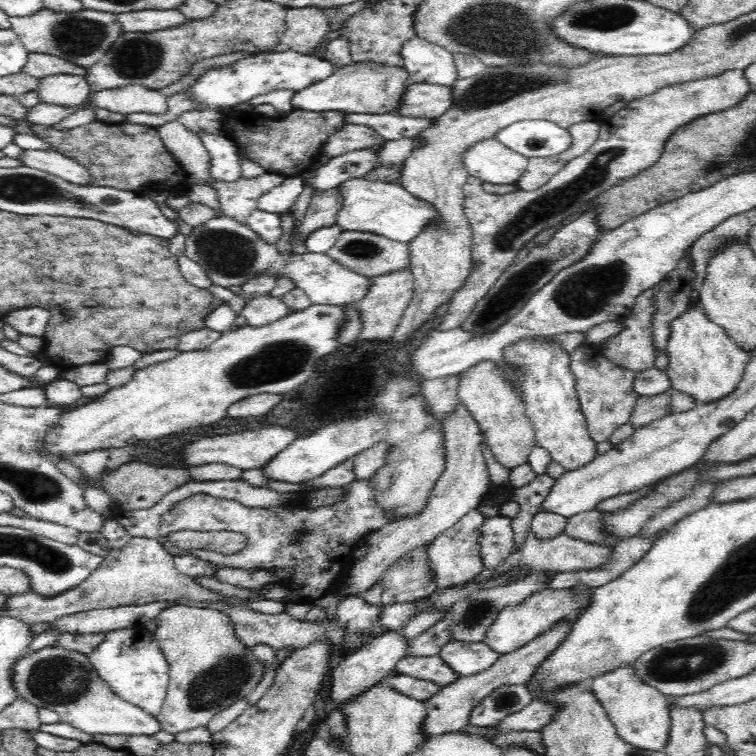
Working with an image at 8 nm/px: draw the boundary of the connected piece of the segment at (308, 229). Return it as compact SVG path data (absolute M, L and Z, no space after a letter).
M338 188L316 193L310 202L306 216L302 220L297 232L297 240L305 242L320 228L334 226L337 222L337 213L343 208L344 197L340 197Z

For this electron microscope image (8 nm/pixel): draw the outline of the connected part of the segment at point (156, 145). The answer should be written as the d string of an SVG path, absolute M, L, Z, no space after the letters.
M96 120L72 130L56 130L39 124L31 124L30 128L38 137L50 143L52 148L59 150L67 157L76 159L79 164L88 169L91 175L91 182L88 186L106 186L139 194L144 194L146 190L150 190L150 187L164 187L169 193L186 195L188 188L186 174L177 158L165 147L157 127L134 124L125 120L111 124Z

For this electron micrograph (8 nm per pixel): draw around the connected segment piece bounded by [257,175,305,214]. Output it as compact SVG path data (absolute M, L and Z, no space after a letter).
M299 175L286 177L283 184L272 188L260 198L257 209L274 214L287 212L301 196L304 187L304 181Z

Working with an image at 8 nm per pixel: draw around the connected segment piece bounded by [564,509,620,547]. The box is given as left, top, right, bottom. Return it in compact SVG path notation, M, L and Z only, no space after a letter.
M594 509L567 517L568 522L564 533L575 539L614 547L620 540L612 533L608 533L604 525L604 514L605 512Z

